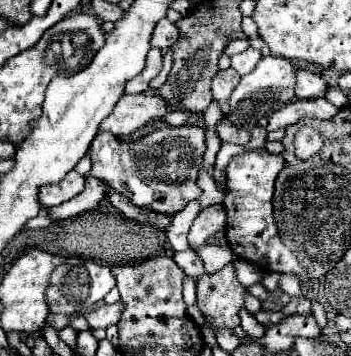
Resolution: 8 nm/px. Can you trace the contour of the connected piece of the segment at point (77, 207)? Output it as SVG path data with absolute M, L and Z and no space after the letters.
M87 176L85 180L85 190L81 194L77 194L75 198L59 204L59 206L53 206L53 208L47 208L47 212L51 214L51 218L55 220L65 220L65 218L73 218L81 212L87 212L87 210L95 210L97 204L105 198L105 192L107 192L107 184L103 180L97 180L93 176Z

